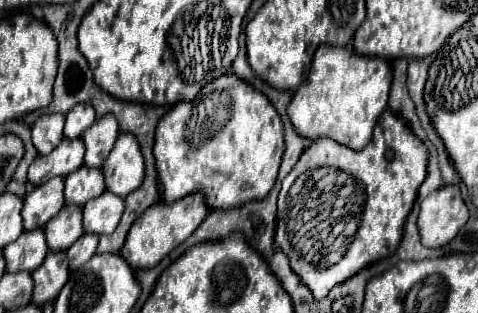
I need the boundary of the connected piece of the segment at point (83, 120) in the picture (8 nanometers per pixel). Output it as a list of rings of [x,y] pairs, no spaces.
[[[80,102],[76,104],[68,114],[66,114],[66,126],[64,126],[64,136],[66,138],[80,138],[84,134],[84,130],[94,124],[96,120],[96,112],[92,108],[92,104],[88,102]]]

